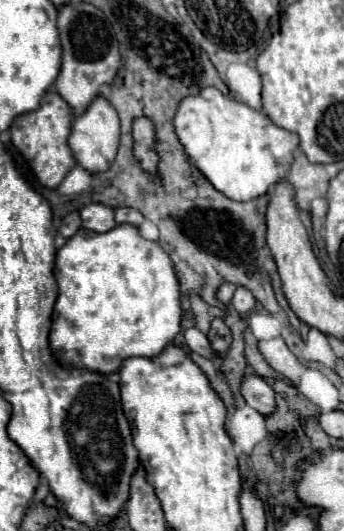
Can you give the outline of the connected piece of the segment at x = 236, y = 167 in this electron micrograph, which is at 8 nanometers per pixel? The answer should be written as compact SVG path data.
M207 87L195 97L185 97L179 103L179 111L173 119L173 125L193 165L213 183L217 191L221 191L225 197L233 201L251 201L265 195L269 187L277 185L277 181L281 181L287 175L287 171L293 165L293 153L299 147L297 133L289 133L273 125L265 113L255 111L249 105L239 103L235 99L229 99L215 87Z

